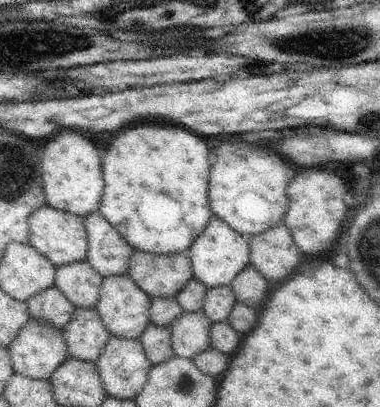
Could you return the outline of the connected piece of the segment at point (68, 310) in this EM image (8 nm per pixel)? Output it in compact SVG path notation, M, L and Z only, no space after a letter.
M55 286L33 295L26 304L30 317L45 319L59 329L64 329L65 325L72 320L76 309L75 305Z

